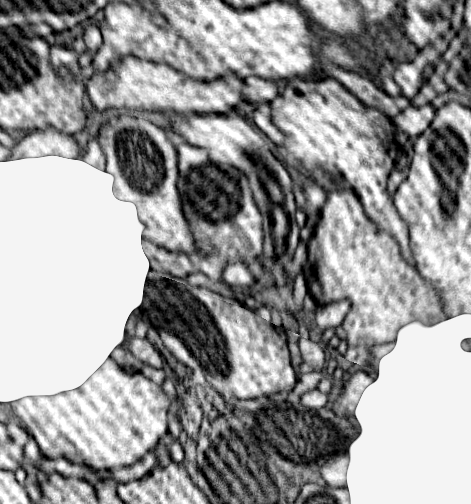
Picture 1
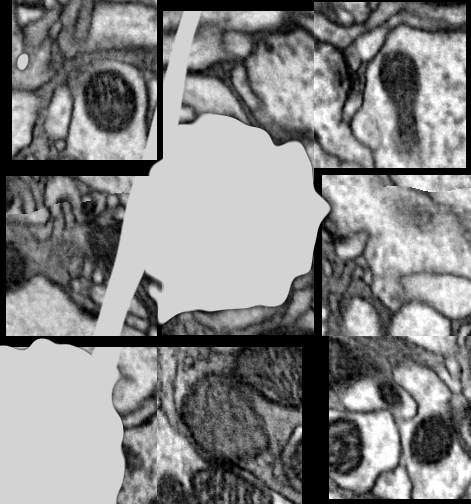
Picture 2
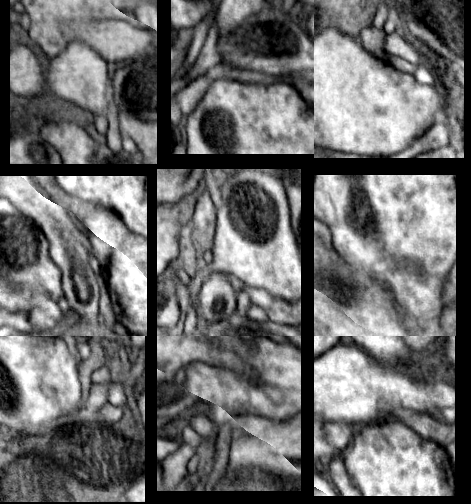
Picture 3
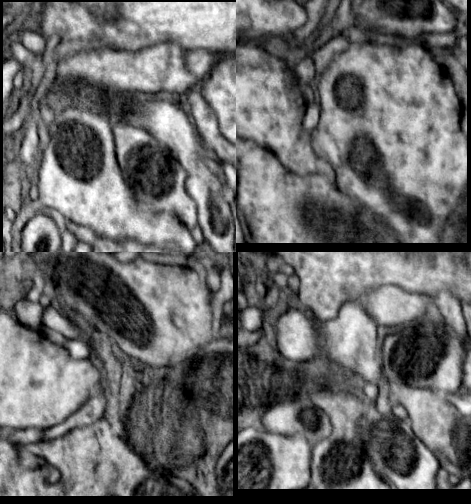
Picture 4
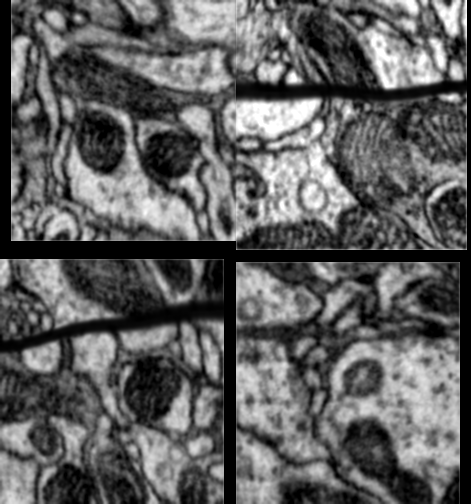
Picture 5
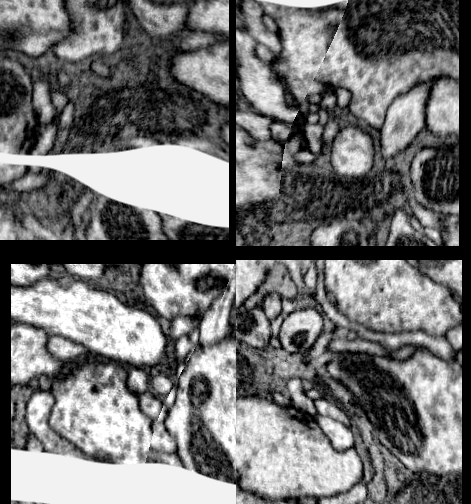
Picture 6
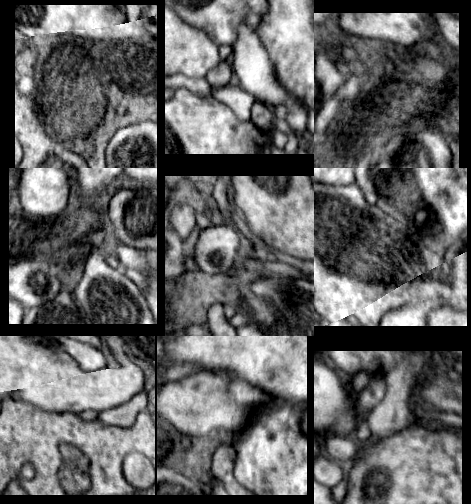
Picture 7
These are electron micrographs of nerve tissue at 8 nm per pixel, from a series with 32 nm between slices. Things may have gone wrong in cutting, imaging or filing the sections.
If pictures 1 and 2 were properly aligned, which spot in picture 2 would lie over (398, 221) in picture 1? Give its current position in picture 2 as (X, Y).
(359, 149)

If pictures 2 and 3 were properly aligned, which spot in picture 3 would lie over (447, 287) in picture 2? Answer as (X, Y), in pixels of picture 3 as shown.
(105, 31)

